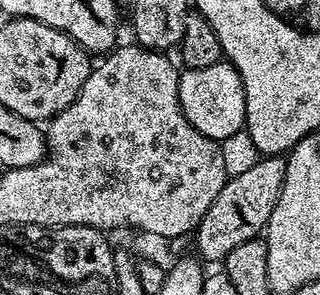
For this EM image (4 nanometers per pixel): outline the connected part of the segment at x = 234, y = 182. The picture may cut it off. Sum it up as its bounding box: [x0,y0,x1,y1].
[195,156,285,261]

